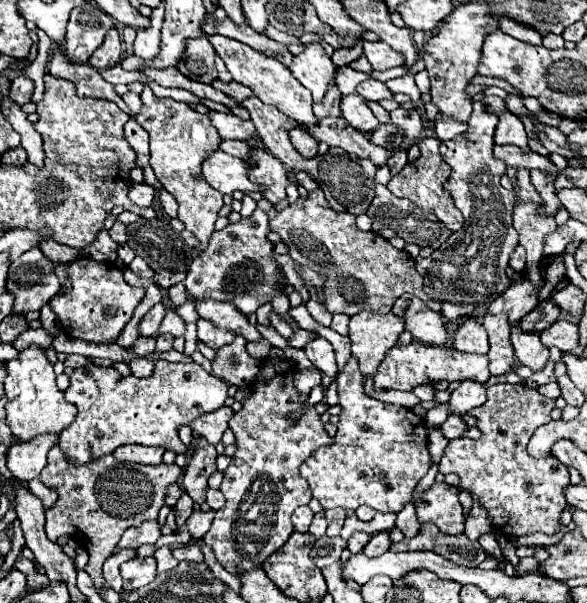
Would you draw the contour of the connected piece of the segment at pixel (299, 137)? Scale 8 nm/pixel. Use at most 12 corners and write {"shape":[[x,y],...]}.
{"shape":[[299,127],[289,139],[305,159],[317,155],[319,141]]}

